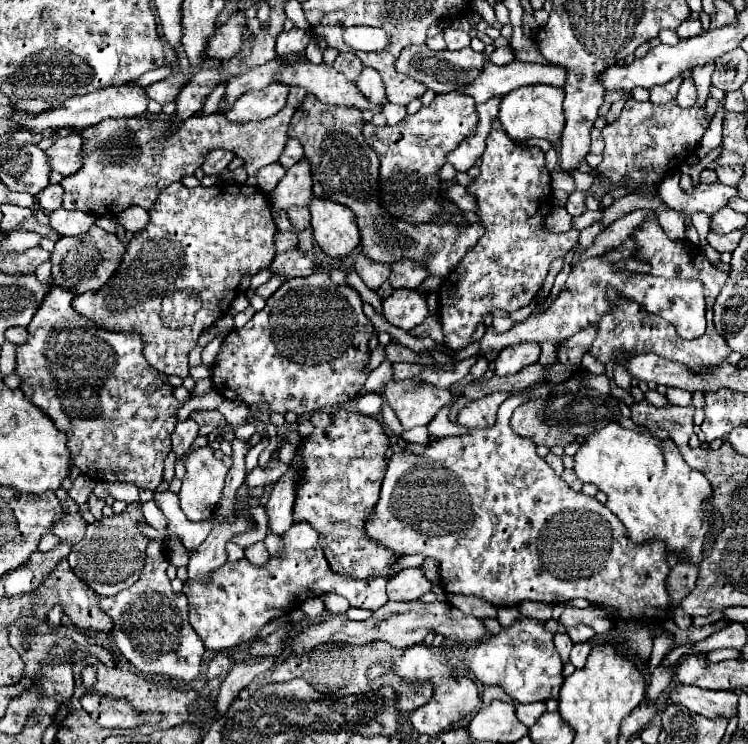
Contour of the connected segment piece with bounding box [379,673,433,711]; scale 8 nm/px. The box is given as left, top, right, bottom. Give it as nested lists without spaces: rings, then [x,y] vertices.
[[[387,673],[379,681],[395,687],[397,693],[403,693],[401,711],[413,711],[413,709],[425,705],[425,701],[429,699],[429,695],[433,691],[431,683],[425,683],[425,681],[401,681],[395,673]]]

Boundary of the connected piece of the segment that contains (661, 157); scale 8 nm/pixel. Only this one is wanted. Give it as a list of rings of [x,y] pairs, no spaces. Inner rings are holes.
[[[633,97],[625,101],[621,117],[601,129],[605,151],[597,171],[605,175],[613,185],[625,179],[625,187],[633,185],[633,193],[637,195],[655,195],[667,171],[671,171],[679,161],[687,161],[695,153],[697,143],[709,127],[703,109],[681,109],[675,103],[677,101],[673,99],[663,105],[653,105],[651,101],[639,103]]]

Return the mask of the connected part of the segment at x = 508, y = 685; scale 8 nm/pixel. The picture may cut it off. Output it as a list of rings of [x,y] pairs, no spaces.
[[[519,617],[517,625],[501,629],[499,635],[491,635],[487,641],[471,647],[465,653],[465,667],[483,685],[499,685],[517,703],[535,703],[551,697],[553,687],[561,687],[563,661],[553,645],[553,633],[543,627],[541,621]]]

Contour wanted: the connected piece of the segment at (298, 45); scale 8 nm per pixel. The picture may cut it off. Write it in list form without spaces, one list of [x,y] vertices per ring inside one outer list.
[[[293,27],[291,31],[283,31],[283,33],[277,37],[275,53],[277,53],[277,55],[291,55],[291,53],[303,51],[303,49],[309,45],[309,41],[311,41],[309,31],[299,29],[299,27]]]

